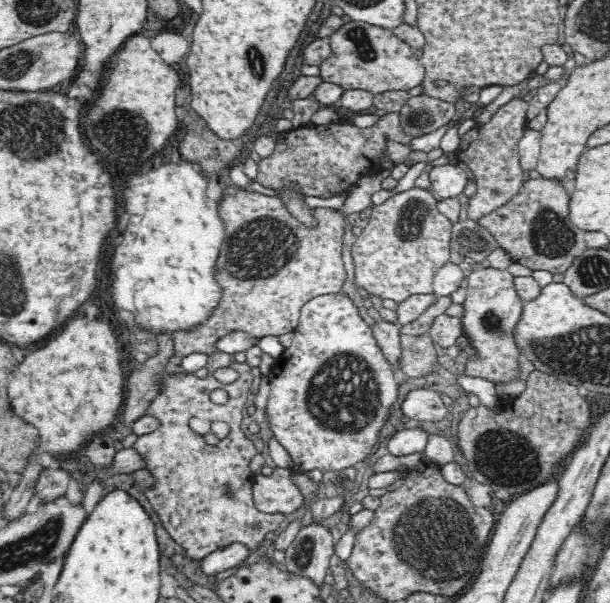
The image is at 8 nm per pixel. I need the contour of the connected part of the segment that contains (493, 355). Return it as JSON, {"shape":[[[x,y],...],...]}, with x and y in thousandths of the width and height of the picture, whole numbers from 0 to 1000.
{"shape":[[[790,439],[767,456],[764,484],[764,498],[759,504],[761,524],[756,527],[759,547],[774,561],[787,590],[782,600],[769,597],[762,622],[793,625],[811,635],[841,629],[849,619],[852,580],[846,577],[838,546],[844,542],[846,534],[852,532],[859,502],[843,481],[843,459],[831,446],[821,448]]]}

